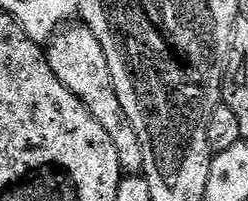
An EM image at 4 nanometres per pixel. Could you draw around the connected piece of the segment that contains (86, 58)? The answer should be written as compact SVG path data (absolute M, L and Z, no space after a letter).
M68 25L57 30L56 34L46 44L48 64L66 85L90 109L90 113L110 133L110 141L114 141L114 149L118 149L118 161L121 172L129 175L139 175L143 172L144 162L142 161L142 144L138 142L138 133L130 125L122 105L118 101L118 93L114 89L114 81L110 77L110 65L106 65L106 53L102 53L102 45L98 45L98 37L88 27L83 25Z

